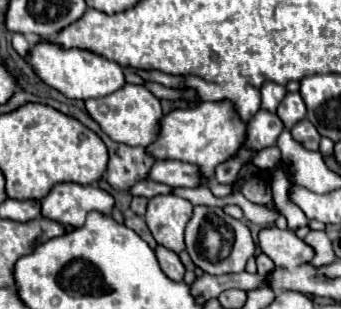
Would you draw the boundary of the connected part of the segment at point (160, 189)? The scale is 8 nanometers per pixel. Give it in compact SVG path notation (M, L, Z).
M141 180L141 182L135 182L129 190L127 190L131 196L145 196L145 198L153 198L153 196L159 196L159 194L171 194L171 188L169 186L163 186L159 182L147 182L147 180Z

